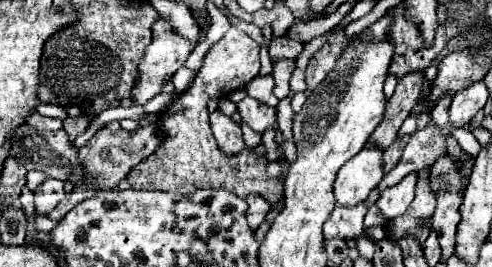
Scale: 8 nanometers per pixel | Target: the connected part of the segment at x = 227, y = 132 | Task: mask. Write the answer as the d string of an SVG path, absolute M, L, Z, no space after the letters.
M214 110L214 112L210 112L210 126L212 126L212 134L224 154L236 154L246 148L240 124L236 124L232 120L232 116L226 116L220 110Z

